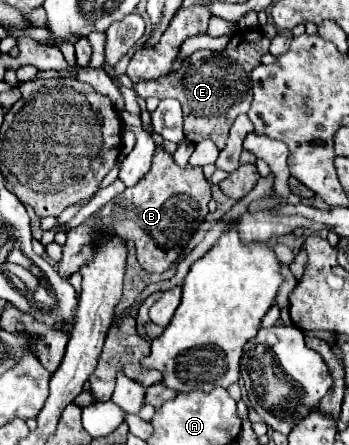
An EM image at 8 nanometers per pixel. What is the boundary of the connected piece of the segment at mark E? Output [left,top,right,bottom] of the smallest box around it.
[134,30,270,150]

